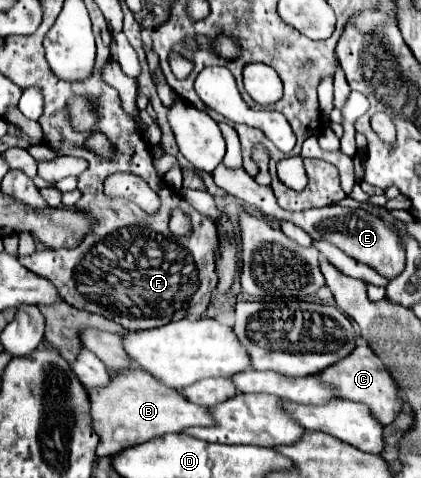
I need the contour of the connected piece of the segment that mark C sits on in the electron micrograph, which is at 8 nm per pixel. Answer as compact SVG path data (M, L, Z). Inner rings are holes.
M368 345L356 347L352 351L352 355L348 355L346 359L342 359L336 365L324 369L320 373L320 379L328 381L328 383L334 383L338 387L340 397L368 405L372 409L374 417L382 425L390 425L396 419L396 415L402 411L402 399L400 399L400 391L396 387L396 381L392 379L386 365L378 359L378 355Z

